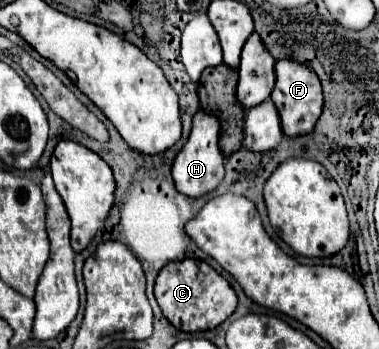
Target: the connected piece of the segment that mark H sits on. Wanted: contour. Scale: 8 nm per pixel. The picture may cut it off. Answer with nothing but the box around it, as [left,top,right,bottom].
[172,110,224,198]

